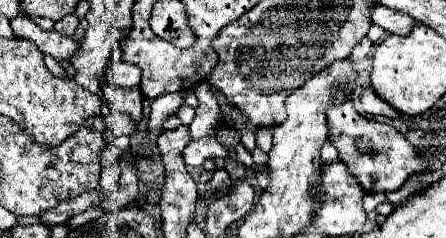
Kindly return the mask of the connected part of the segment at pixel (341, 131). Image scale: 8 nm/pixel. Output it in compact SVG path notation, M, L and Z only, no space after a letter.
M353 103L331 105L327 111L329 141L337 147L339 159L359 179L365 191L397 191L417 171L425 171L427 163L419 159L419 151L395 127L365 119L355 113Z

